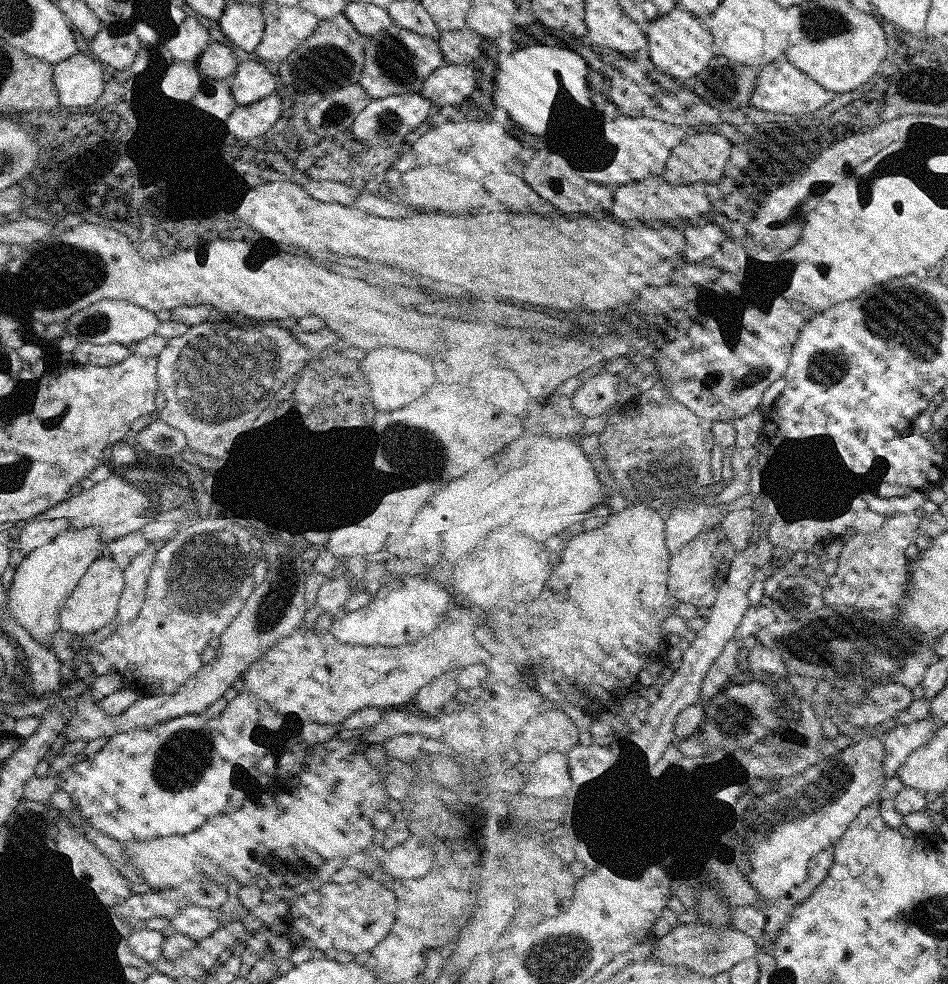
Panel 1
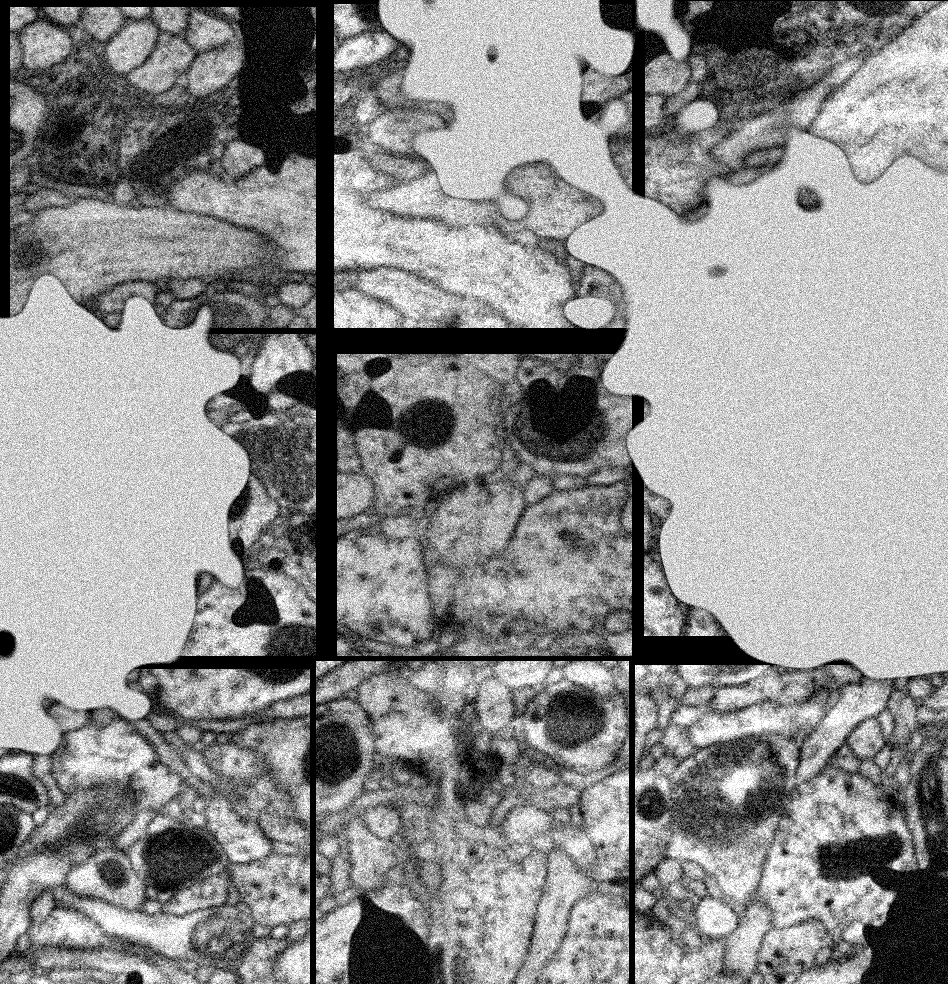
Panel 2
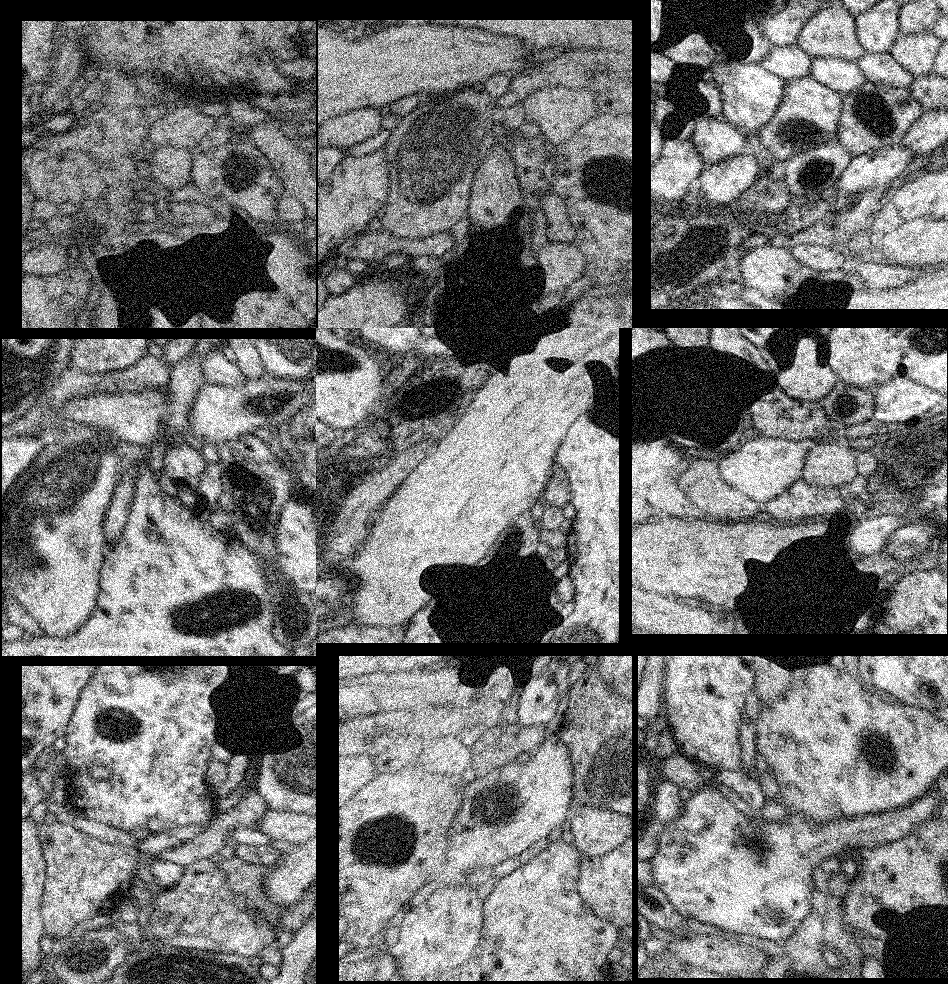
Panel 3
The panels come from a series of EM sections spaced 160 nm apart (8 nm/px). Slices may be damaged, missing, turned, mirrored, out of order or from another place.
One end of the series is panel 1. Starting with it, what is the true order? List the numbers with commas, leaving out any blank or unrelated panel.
1, 3, 2

